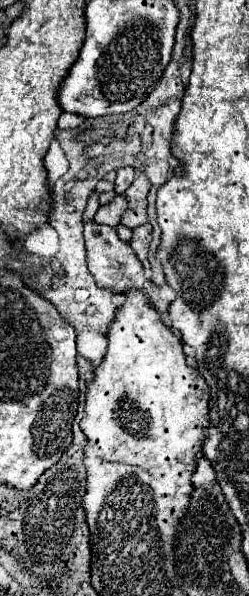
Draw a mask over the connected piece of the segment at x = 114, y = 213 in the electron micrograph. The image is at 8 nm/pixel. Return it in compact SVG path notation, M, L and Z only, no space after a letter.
M116 196L110 204L102 206L102 208L96 212L94 222L116 228L116 226L120 224L120 216L122 216L122 210L124 210L124 208L126 208L126 196Z

